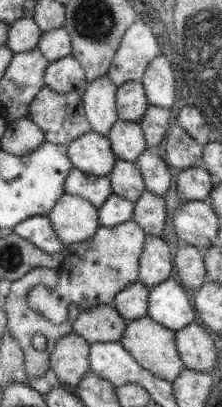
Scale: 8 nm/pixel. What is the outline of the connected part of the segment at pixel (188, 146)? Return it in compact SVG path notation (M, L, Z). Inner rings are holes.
M174 122L168 128L166 144L164 144L164 158L174 170L185 168L205 168L201 159L202 144L194 141L186 132Z

